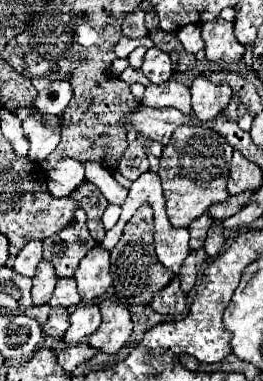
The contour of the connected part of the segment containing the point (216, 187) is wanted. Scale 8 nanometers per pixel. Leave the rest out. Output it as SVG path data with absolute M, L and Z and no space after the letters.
M191 125L175 129L171 143L163 149L159 165L159 177L167 201L167 217L173 227L189 227L189 223L205 213L213 203L221 203L229 197L225 183L231 155L233 147L213 129Z

